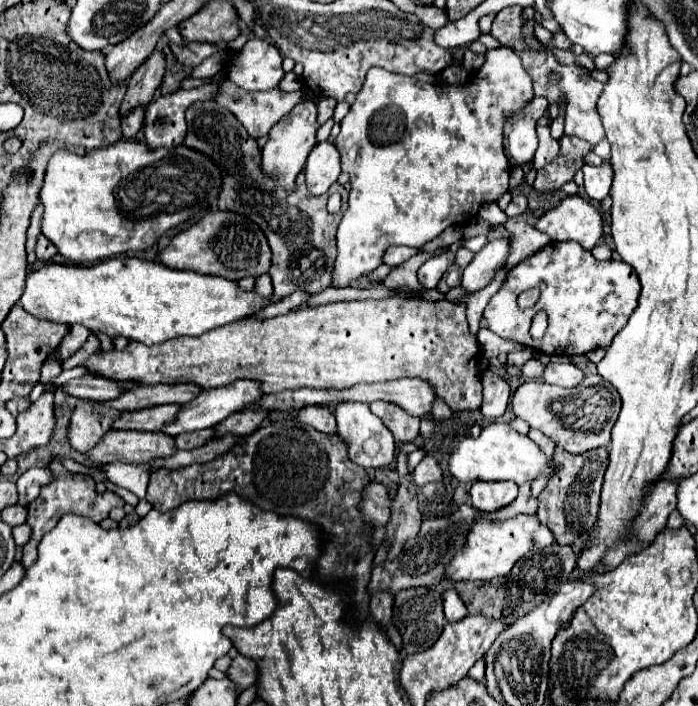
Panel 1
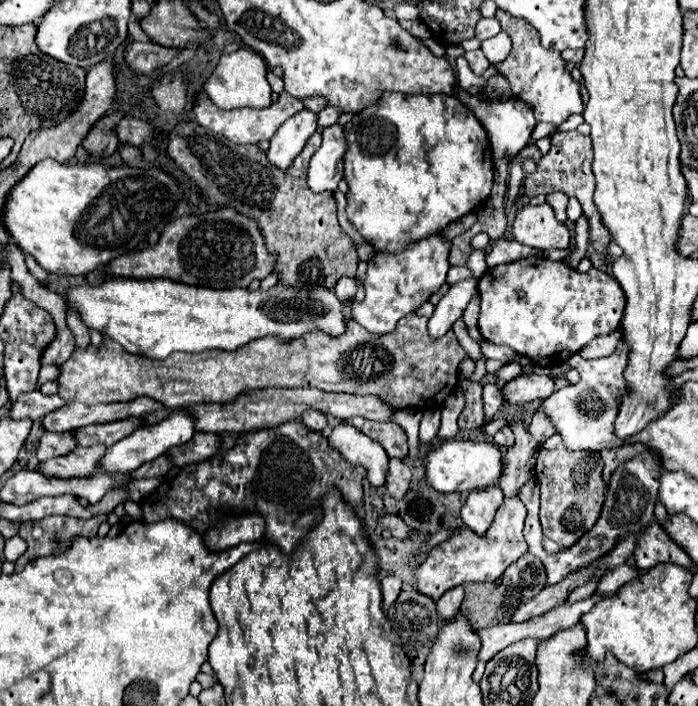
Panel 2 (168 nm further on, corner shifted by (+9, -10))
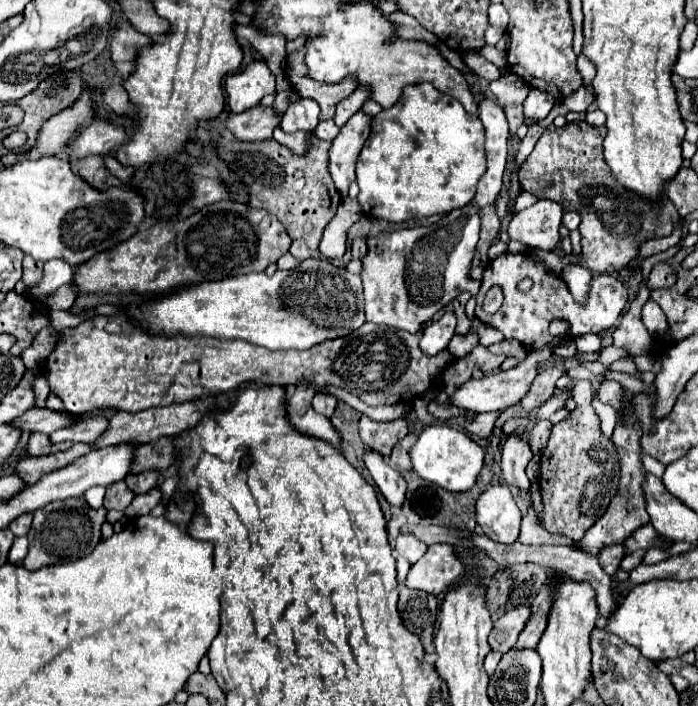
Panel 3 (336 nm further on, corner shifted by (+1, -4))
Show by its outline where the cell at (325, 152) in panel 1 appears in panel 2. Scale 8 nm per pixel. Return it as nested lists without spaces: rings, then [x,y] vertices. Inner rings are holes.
[[[335,124],[323,128],[321,136],[323,144],[311,158],[307,184],[313,192],[323,192],[323,190],[335,192],[337,184],[343,180],[343,152],[347,150],[343,126]]]

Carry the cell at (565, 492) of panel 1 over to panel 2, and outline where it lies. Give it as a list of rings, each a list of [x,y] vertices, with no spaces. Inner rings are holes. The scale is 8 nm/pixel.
[[[553,434],[537,450],[535,478],[541,486],[541,526],[543,534],[557,542],[561,548],[569,548],[593,528],[599,518],[603,500],[605,500],[605,482],[603,482],[603,460],[591,462],[569,462],[569,450],[565,448],[559,434]]]

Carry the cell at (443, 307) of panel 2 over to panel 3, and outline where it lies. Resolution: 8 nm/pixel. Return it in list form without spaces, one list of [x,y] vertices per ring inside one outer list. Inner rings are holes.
[[[447,310],[439,320],[431,322],[423,332],[423,338],[419,344],[421,350],[425,354],[437,354],[437,352],[445,350],[451,336],[455,334],[455,324],[457,324],[457,316],[451,310]]]

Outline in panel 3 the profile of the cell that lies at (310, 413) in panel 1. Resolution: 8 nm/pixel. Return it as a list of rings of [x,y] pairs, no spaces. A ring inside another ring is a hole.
[[[317,392],[315,398],[313,398],[313,410],[331,418],[333,412],[335,412],[335,406],[337,406],[337,398],[333,394],[327,394],[327,392]]]

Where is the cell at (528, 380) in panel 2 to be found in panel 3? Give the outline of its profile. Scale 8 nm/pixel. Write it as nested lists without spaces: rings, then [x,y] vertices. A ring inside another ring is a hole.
[[[548,346],[547,348],[531,350],[529,352],[529,358],[525,362],[520,362],[507,370],[507,372],[491,372],[491,374],[485,374],[481,380],[469,380],[465,384],[461,384],[453,394],[451,394],[451,404],[459,406],[459,408],[465,408],[465,410],[471,410],[471,412],[503,412],[507,410],[509,406],[515,406],[521,402],[521,398],[529,392],[533,380],[537,378],[537,365],[539,362],[550,359],[552,356],[552,348]]]

